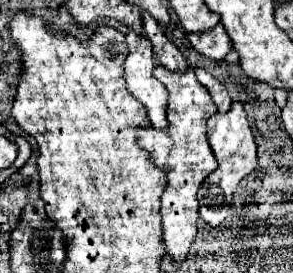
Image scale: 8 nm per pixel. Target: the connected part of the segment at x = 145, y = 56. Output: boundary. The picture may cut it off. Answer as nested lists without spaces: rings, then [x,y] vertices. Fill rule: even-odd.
[[[131,31],[127,35],[129,55],[125,61],[125,81],[129,93],[135,95],[149,111],[149,119],[157,129],[165,129],[167,123],[167,91],[165,85],[153,77],[153,51],[151,43],[143,35]]]

